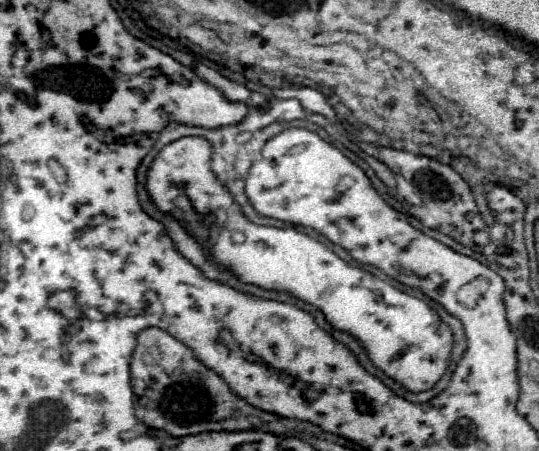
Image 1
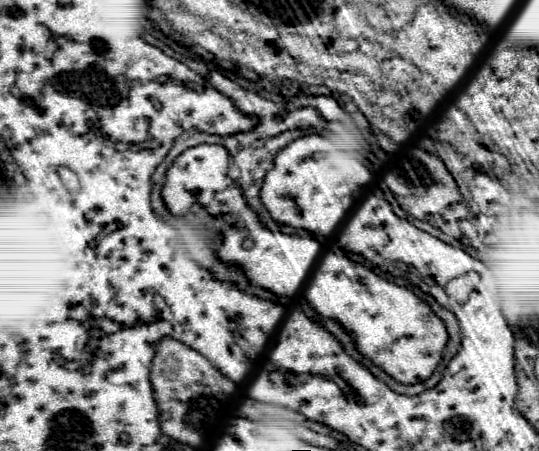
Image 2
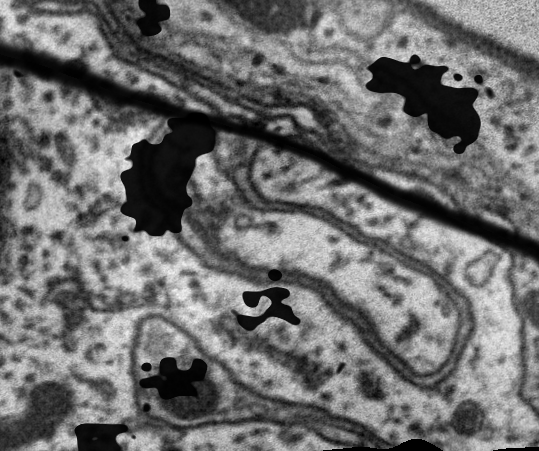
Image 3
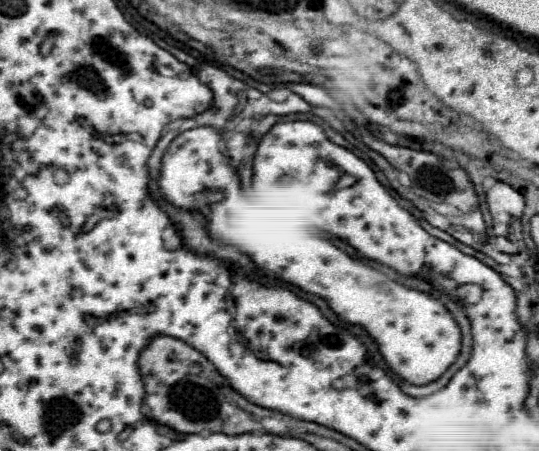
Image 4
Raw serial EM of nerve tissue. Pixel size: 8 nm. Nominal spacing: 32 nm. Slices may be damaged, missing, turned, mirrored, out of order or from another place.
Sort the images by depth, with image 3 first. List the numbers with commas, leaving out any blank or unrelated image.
3, 1, 2, 4

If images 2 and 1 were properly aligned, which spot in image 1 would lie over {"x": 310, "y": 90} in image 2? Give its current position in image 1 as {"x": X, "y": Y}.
{"x": 295, "y": 80}

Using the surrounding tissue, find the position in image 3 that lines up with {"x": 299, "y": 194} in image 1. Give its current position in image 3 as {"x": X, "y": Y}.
{"x": 305, "y": 177}

